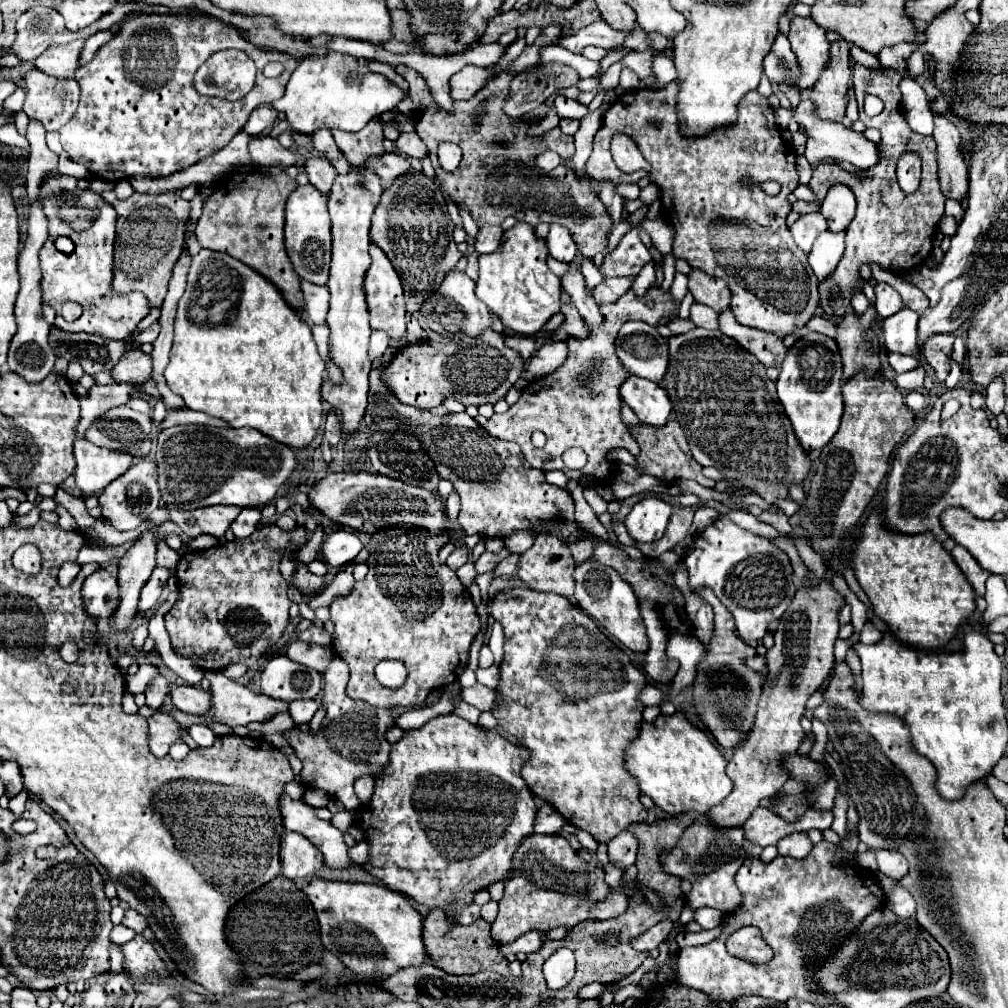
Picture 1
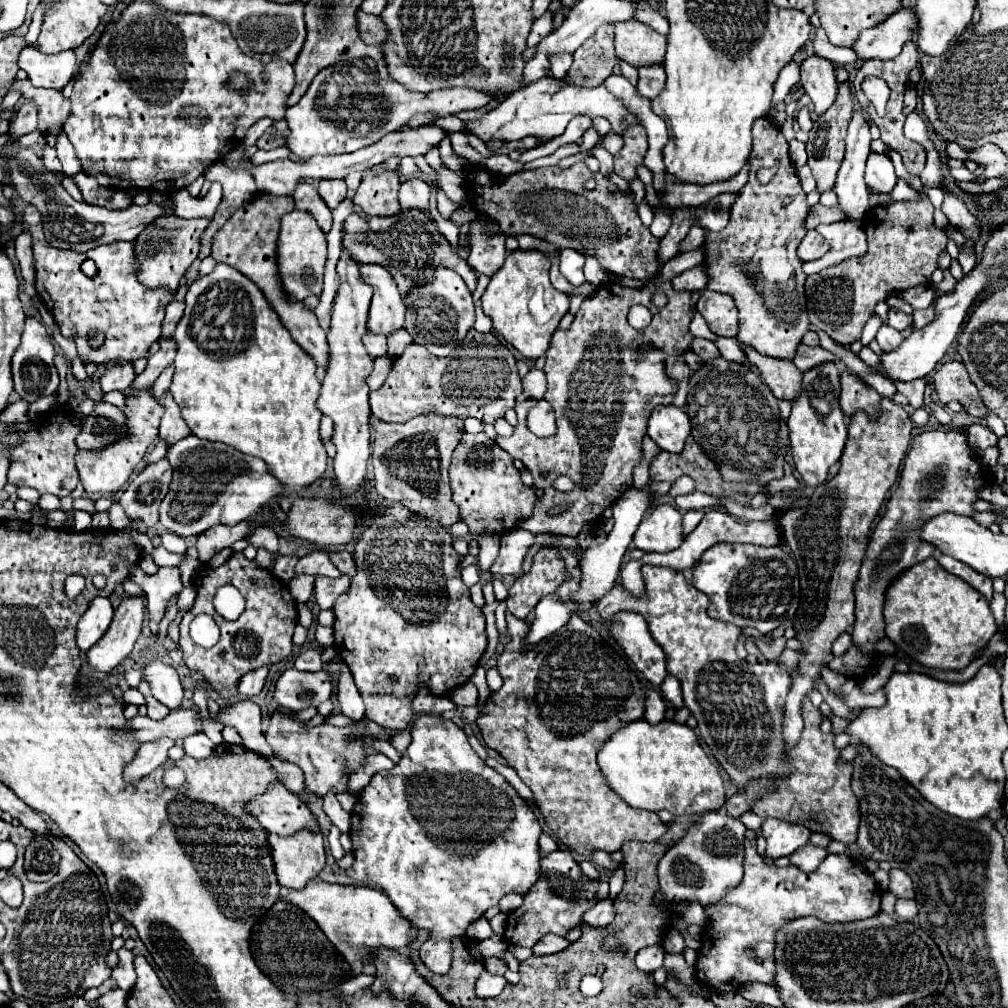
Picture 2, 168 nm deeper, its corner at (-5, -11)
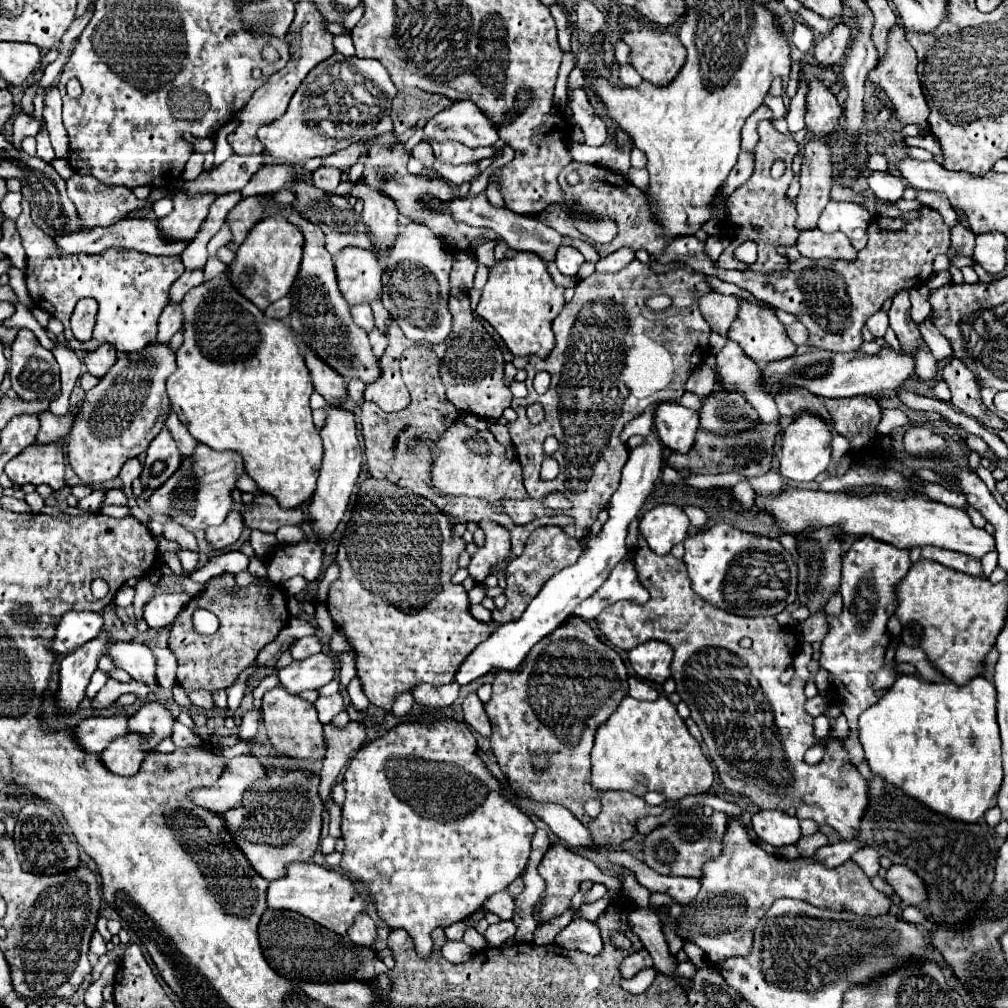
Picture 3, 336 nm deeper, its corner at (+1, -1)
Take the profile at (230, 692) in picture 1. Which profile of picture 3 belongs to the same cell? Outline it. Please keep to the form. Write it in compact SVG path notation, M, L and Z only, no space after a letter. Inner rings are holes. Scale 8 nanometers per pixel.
M127 714L113 716L95 716L81 720L75 728L75 736L81 740L81 746L89 752L103 752L115 738L125 736L129 724Z

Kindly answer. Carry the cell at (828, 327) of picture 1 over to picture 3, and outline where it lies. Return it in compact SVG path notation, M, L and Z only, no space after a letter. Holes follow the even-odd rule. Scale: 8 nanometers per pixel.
M795 322L795 324L789 324L789 326L785 326L785 328L787 328L787 334L789 334L789 338L793 340L795 346L803 346L803 344L807 344L809 330L807 330L803 324Z

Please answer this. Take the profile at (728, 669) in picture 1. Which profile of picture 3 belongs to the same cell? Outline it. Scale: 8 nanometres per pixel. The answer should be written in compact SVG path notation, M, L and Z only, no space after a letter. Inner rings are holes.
M639 538L637 544L635 568L639 572L639 580L647 584L651 600L647 604L631 604L629 600L621 600L619 604L605 608L595 618L595 622L601 634L621 650L631 650L645 640L661 640L673 648L671 676L677 684L681 700L689 706L691 718L703 734L703 742L707 744L713 764L717 766L721 782L731 792L747 796L759 808L785 810L789 806L795 806L795 802L817 806L817 812L811 812L811 818L817 824L829 824L841 834L843 840L847 840L847 836L855 836L855 828L859 828L859 820L863 818L863 808L867 808L867 780L853 764L849 764L849 752L839 738L815 736L813 716L805 710L807 698L803 690L807 682L801 678L793 678L791 682L783 684L779 680L785 668L793 662L793 648L797 644L797 638L791 634L789 650L789 644L785 640L787 632L781 624L777 624L773 616L743 618L711 608L711 604L699 600L699 596L695 596L695 592L691 590L691 580L687 576L687 570L683 568L683 560L677 560L675 556L655 554L643 538ZM745 637L753 640L753 646L749 650L739 648L739 640ZM817 744L825 748L825 756L819 764L809 766L803 762L803 756Z

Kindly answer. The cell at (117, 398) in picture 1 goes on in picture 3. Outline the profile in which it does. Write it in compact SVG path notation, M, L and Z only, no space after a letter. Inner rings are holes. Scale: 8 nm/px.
M171 304L165 308L165 312L159 318L159 334L157 334L157 342L167 344L173 334L177 334L181 330L183 318L181 318L181 308L179 304Z

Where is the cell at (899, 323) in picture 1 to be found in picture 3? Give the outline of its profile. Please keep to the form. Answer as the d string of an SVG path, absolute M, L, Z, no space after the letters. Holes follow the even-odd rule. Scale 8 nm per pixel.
M875 312L869 320L867 320L867 328L871 330L871 334L875 336L875 338L883 338L885 336L885 332L887 332L887 328L889 328L889 320L887 320L887 314L885 312Z

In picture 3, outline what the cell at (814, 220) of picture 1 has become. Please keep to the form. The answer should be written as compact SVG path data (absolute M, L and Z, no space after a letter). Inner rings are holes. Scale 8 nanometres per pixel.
M819 228L801 230L797 238L797 250L807 258L841 258L841 260L855 260L857 252L843 236L843 232L825 234Z

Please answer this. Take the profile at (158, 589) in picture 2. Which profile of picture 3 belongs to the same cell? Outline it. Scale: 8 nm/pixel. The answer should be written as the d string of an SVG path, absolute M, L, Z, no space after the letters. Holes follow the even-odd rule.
M161 594L148 602L143 611L143 618L151 628L159 628L165 624L171 624L179 610L189 602L191 598L185 594Z

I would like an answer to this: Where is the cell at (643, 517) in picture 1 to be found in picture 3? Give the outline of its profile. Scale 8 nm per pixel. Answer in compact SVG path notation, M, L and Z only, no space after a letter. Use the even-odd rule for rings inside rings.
M657 504L655 508L647 510L641 520L639 520L639 532L641 536L647 540L649 548L655 552L655 554L669 554L669 550L677 544L677 542L683 542L687 532L689 532L689 520L685 516L685 512L675 506L675 504Z

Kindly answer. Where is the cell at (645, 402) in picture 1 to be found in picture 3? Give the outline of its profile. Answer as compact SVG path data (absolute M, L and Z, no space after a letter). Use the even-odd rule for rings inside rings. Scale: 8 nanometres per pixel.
M659 402L653 412L653 424L669 450L685 454L695 442L699 414L677 402Z

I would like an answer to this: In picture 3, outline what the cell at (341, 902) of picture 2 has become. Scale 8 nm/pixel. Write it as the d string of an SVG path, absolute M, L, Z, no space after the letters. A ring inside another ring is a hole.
M309 862L291 864L283 878L271 882L267 890L267 904L273 910L293 910L307 918L313 918L317 924L339 936L345 936L355 918L359 914L365 914L365 896L359 892L353 880L335 870L327 870Z

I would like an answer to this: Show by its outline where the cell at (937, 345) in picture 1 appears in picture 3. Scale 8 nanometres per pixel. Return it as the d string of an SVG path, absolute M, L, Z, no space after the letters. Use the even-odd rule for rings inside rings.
M951 358L941 368L941 378L947 382L947 386L951 390L951 396L953 396L951 402L957 410L961 410L963 414L979 420L987 428L993 428L993 430L1007 428L1005 422L999 416L995 416L993 412L989 412L985 408L985 404L979 400L979 384L977 384L973 372L967 370L961 364L961 360Z

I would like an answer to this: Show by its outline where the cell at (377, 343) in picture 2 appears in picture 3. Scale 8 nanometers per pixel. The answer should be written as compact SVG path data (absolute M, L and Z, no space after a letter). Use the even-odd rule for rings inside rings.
M369 304L351 306L351 316L353 316L353 322L359 328L363 328L367 334L375 328L375 318L373 318L373 312L371 312L371 306Z

